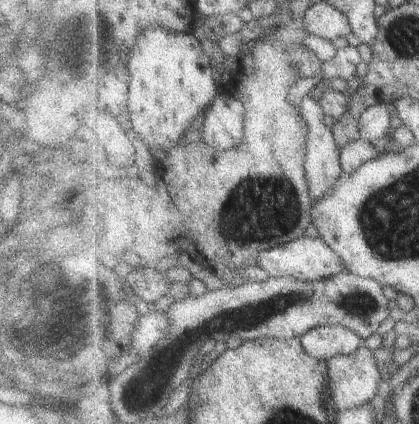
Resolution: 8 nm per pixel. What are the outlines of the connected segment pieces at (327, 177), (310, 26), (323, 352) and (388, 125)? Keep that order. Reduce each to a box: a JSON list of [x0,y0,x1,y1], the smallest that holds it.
[[301,95,344,202],[305,1,354,44],[300,325,364,361],[360,102,394,142]]

